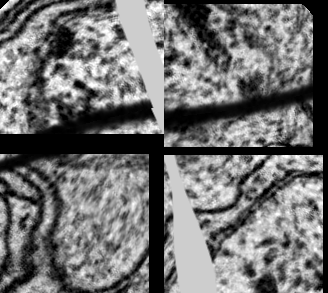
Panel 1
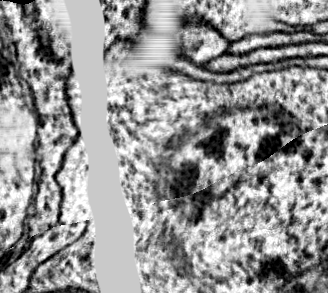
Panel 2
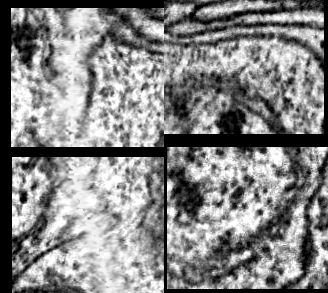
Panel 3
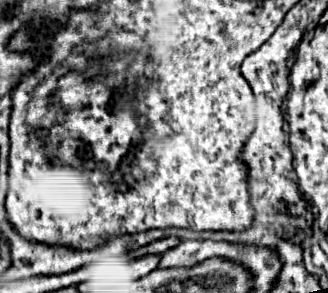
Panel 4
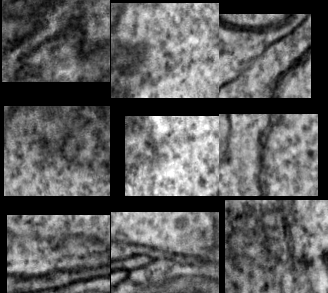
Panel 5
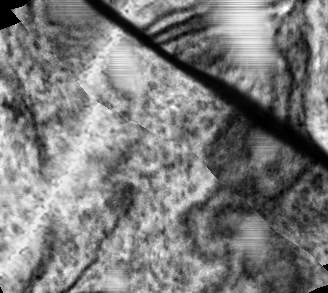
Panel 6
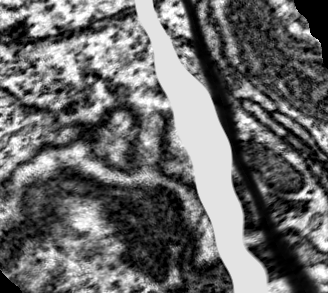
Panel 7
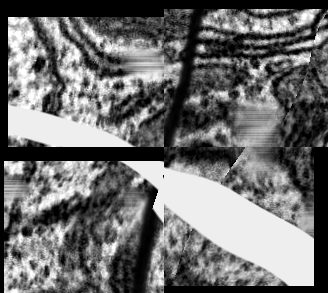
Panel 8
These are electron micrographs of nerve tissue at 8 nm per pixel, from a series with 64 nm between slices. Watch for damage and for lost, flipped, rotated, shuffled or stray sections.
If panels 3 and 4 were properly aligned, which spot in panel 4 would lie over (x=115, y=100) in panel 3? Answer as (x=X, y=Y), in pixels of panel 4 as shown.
(x=231, y=177)

